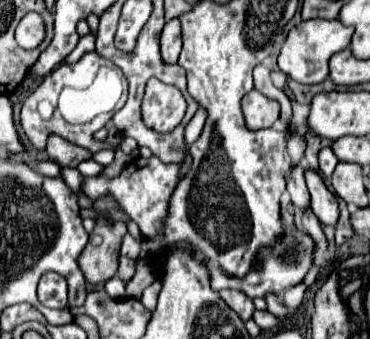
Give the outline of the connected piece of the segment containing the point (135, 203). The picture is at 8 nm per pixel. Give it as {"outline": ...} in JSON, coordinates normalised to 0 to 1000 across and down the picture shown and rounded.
{"outline":[[[373,463],[351,475],[319,522],[286,522],[286,516],[227,522],[222,563],[243,593],[303,575],[324,605],[324,617],[335,617],[357,640],[357,652],[373,658],[384,693],[395,705],[411,705],[438,676],[438,646],[454,628],[454,587],[481,546],[481,504],[486,487],[449,487],[427,463],[405,463],[405,469]]]}

